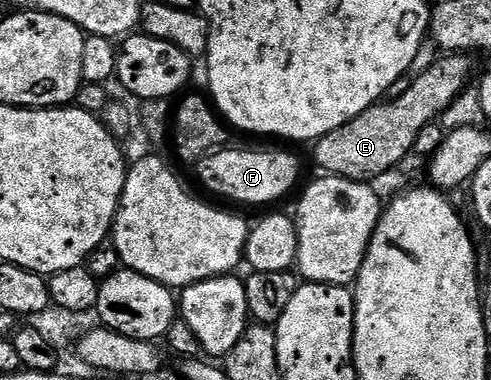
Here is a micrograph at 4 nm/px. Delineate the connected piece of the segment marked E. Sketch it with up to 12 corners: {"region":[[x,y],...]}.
{"region":[[449,53],[316,140],[325,175],[377,181],[465,95]]}

